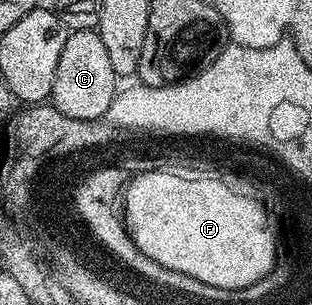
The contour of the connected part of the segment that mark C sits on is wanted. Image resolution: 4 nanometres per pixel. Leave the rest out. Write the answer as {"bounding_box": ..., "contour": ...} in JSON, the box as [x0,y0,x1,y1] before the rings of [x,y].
{"bounding_box":[49,30,120,119],"contour":[[[97,30],[69,32],[60,53],[60,65],[56,65],[56,79],[52,81],[49,102],[53,107],[64,117],[102,119],[119,90],[120,77],[112,69],[108,49],[104,49]]]}

